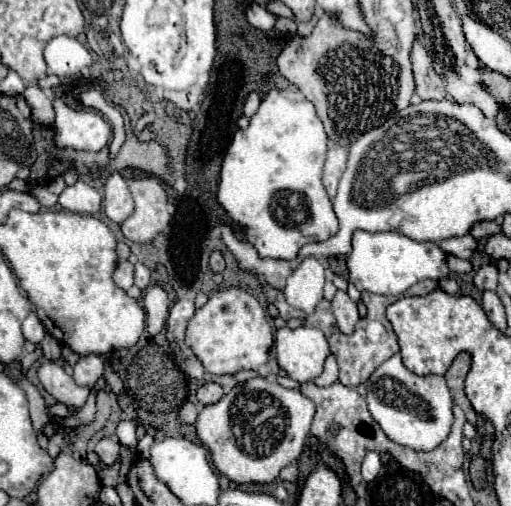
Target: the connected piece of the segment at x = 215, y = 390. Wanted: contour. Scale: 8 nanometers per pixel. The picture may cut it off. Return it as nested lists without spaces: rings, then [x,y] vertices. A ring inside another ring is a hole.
[[[204,383],[204,385],[198,389],[198,401],[204,403],[204,405],[216,403],[222,395],[224,395],[224,391],[222,391],[222,387],[220,387],[218,383]]]

